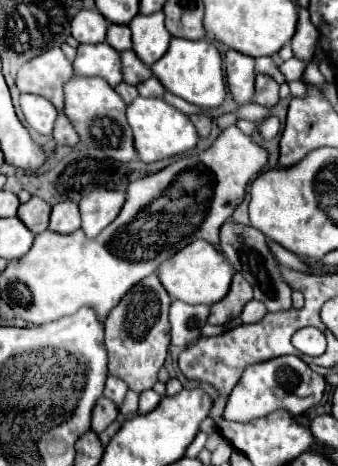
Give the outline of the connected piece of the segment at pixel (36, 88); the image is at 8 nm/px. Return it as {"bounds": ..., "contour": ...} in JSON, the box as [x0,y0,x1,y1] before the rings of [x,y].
{"bounds":[16,48,74,112],"contour":[[[60,48],[46,50],[38,58],[28,60],[16,74],[16,86],[20,92],[30,92],[48,98],[60,112],[64,106],[62,86],[74,74],[72,62]]]}

